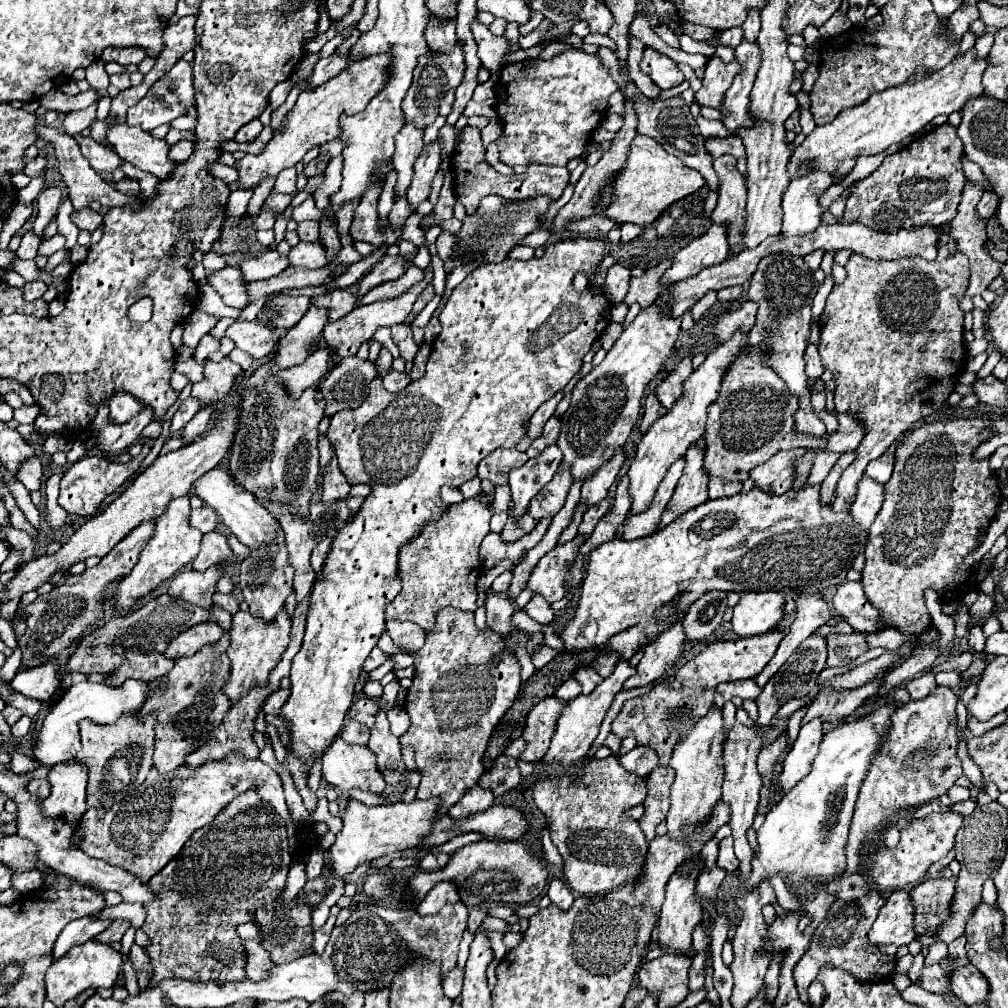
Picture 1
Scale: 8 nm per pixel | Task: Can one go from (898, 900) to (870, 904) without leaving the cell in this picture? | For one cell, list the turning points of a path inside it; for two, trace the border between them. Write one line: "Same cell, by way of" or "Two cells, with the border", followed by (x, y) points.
Two cells, with the border (879, 947), (872, 946), (867, 935), (872, 924), (876, 921), (881, 907), (885, 904), (885, 899)

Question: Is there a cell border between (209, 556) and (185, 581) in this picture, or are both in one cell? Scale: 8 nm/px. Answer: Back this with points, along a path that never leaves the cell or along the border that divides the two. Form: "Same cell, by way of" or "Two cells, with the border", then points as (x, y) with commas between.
Two cells, with the border (193, 569), (197, 571), (204, 571), (208, 568), (211, 568), (212, 566), (217, 566), (221, 568), (223, 571)

